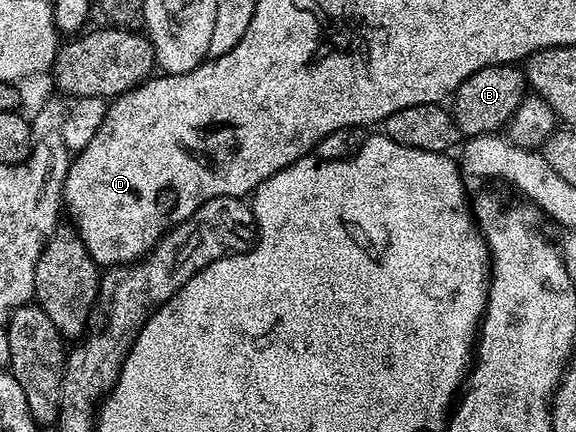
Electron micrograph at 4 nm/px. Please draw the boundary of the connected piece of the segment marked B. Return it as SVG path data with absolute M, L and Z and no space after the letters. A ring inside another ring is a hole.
M496 64L476 71L453 94L451 111L462 135L470 138L500 131L527 95L528 80L518 65Z

